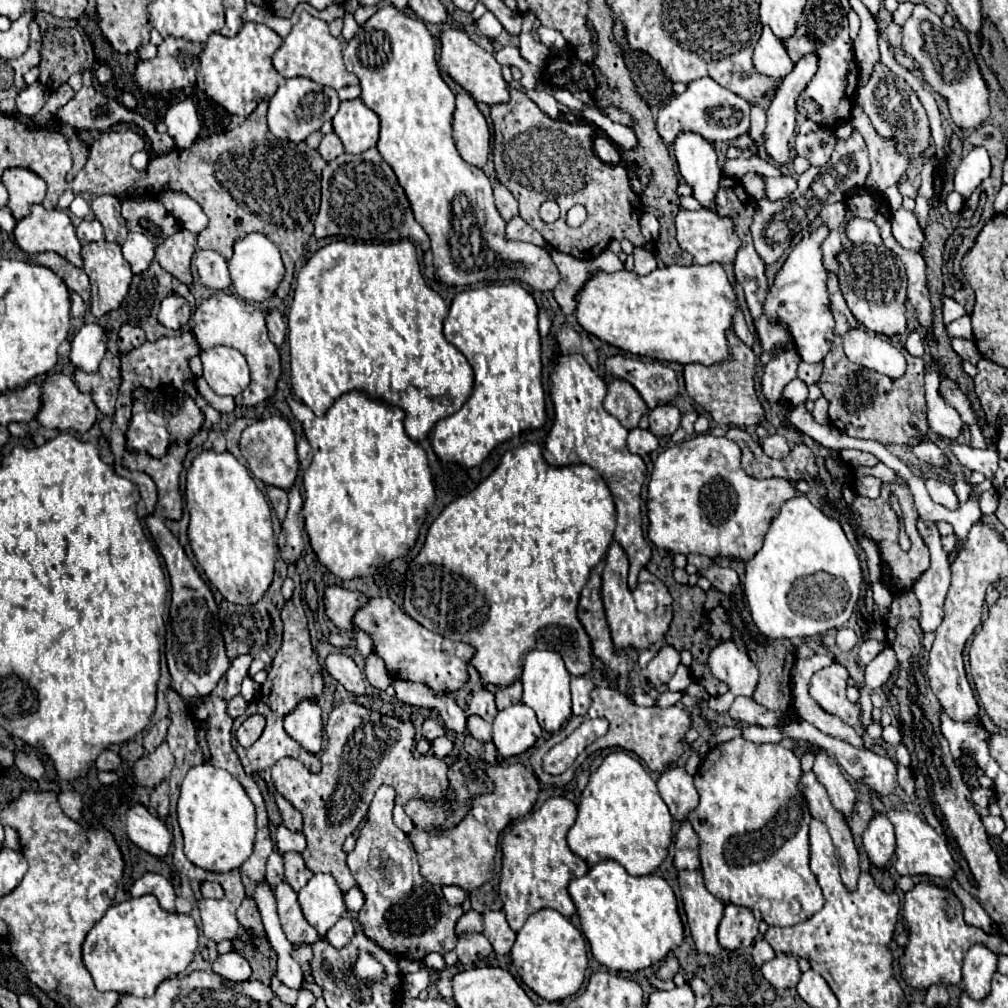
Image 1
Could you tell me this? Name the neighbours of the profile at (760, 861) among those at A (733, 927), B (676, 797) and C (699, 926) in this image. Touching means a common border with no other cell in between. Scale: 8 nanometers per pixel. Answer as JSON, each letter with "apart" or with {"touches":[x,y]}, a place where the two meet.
{"A":{"touches":[745,907]},"B":{"touches":[698,797]},"C":{"touches":[707,888]}}

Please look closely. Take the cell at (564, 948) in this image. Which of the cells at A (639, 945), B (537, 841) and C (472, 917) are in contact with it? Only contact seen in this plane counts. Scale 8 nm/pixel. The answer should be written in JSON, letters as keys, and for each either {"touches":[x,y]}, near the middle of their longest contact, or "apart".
{"A":{"touches":[584,938]},"B":{"touches":[541,909]},"C":"apart"}

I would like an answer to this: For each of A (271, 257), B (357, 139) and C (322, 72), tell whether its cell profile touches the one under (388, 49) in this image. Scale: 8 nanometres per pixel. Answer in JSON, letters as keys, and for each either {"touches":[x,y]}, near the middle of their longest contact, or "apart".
{"A":"apart","B":{"touches":[377,117]},"C":{"touches":[346,66]}}

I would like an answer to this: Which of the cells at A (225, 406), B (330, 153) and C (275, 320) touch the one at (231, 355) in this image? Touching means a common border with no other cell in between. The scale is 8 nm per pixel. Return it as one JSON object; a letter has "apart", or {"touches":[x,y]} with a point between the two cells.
{"A":{"touches":[213,389]},"B":"apart","C":"apart"}

